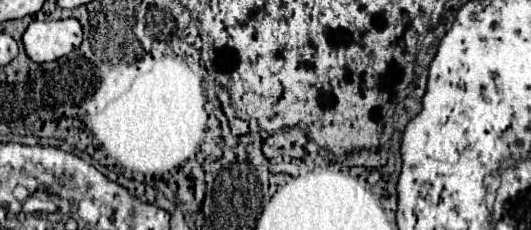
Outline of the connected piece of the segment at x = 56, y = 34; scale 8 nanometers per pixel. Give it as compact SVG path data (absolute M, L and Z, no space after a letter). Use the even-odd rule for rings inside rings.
M77 19L33 21L27 25L21 41L31 61L45 63L77 49L83 41L83 31Z

